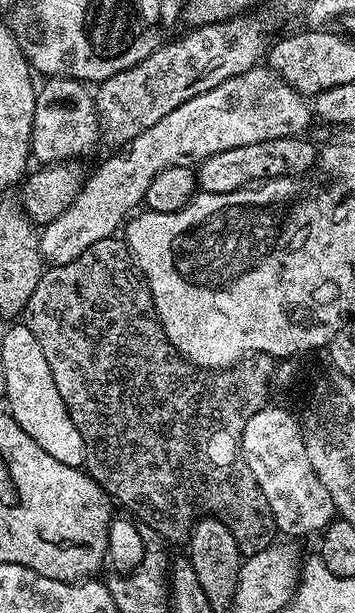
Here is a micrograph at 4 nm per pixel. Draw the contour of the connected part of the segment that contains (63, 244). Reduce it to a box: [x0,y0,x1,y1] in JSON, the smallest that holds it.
[40,66,314,266]

